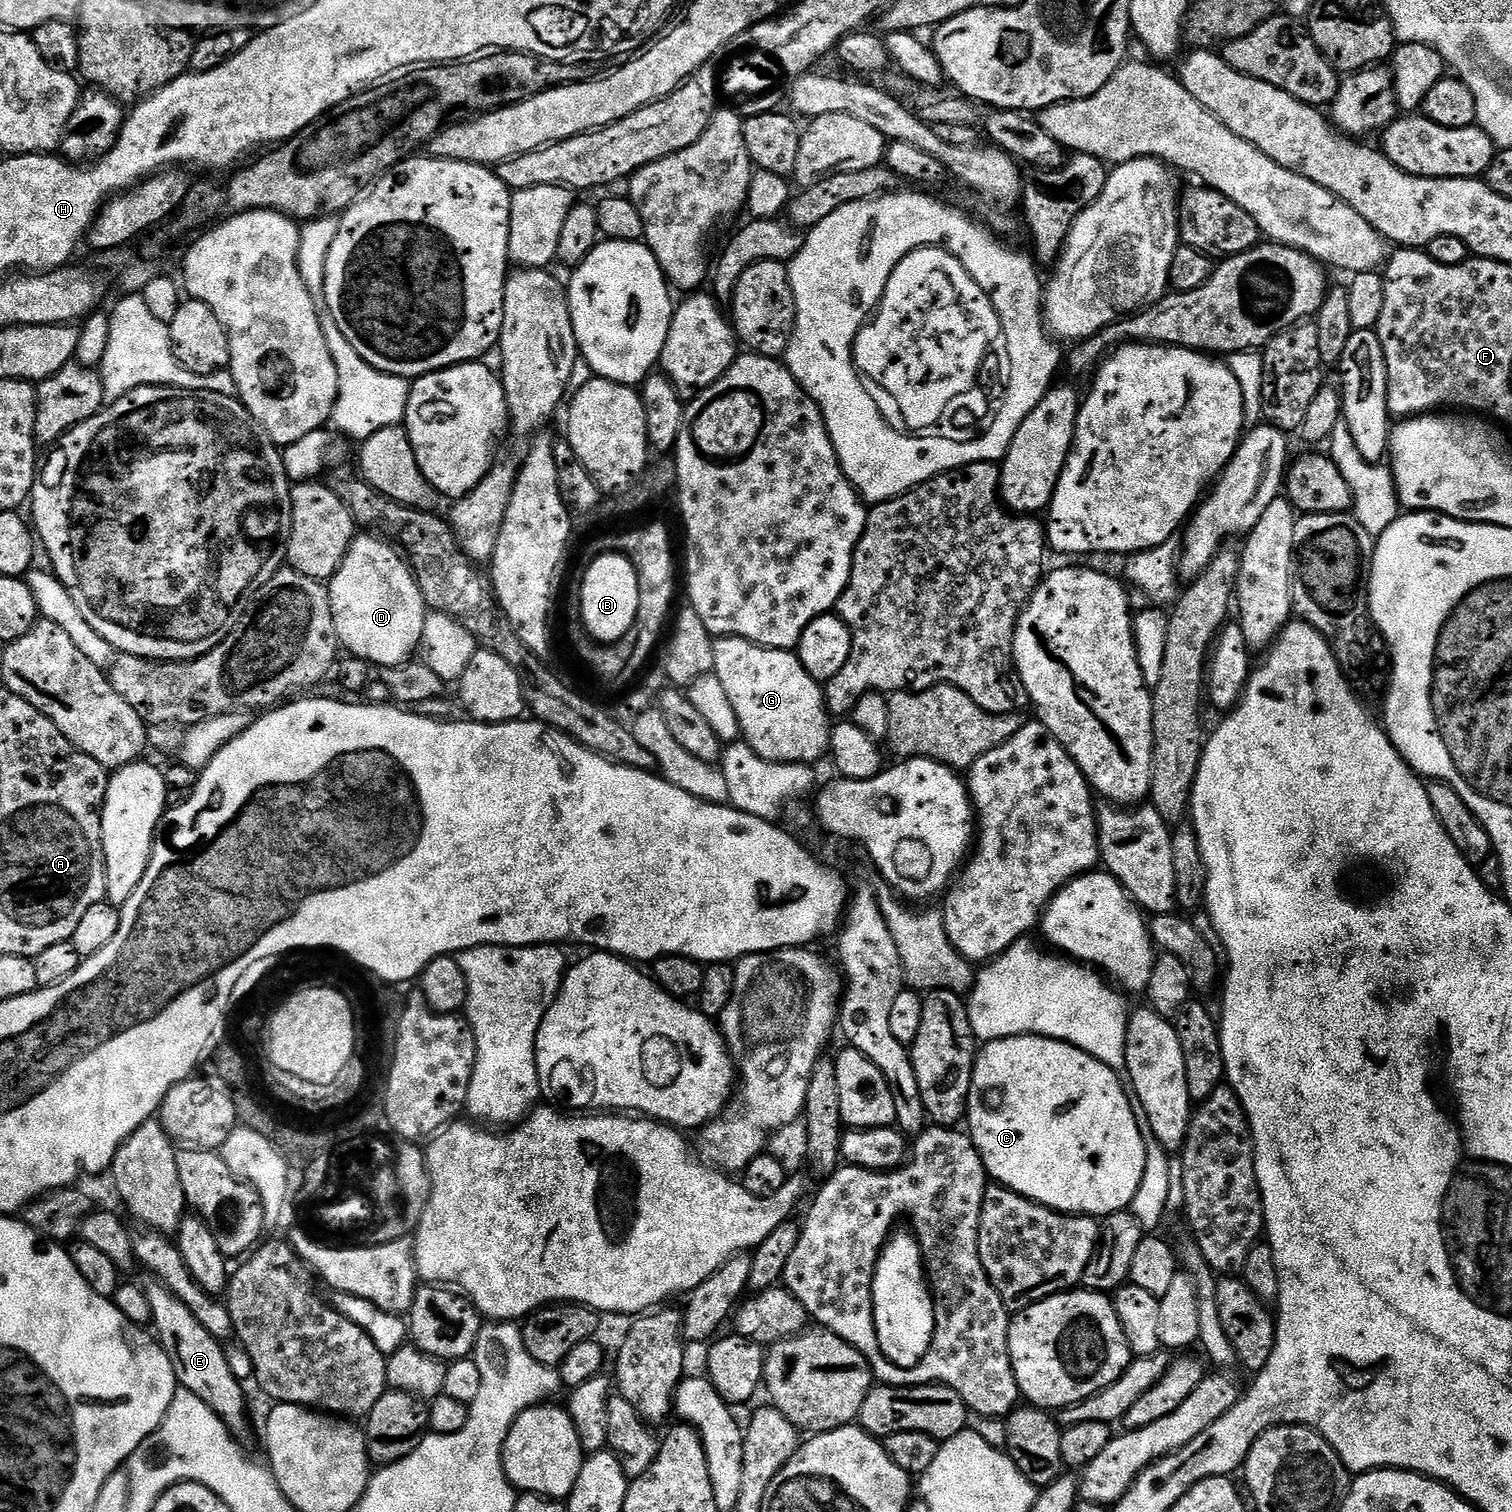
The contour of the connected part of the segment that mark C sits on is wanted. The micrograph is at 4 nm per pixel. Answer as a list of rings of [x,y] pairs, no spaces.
[[[1007,1036],[1001,1040],[987,1041],[976,1053],[976,1065],[968,1095],[966,1128],[982,1158],[984,1171],[995,1183],[1002,1184],[1026,1198],[1036,1200],[1056,1212],[1103,1218],[1115,1212],[1131,1209],[1134,1194],[1138,1194],[1138,1186],[1142,1186],[1142,1174],[1146,1170],[1146,1146],[1142,1138],[1142,1130],[1138,1130],[1138,1122],[1134,1118],[1133,1103],[1133,1097],[1125,1081],[1115,1070],[1098,1062],[1098,1058],[1078,1050],[1073,1044],[1051,1040],[1049,1036]]]

